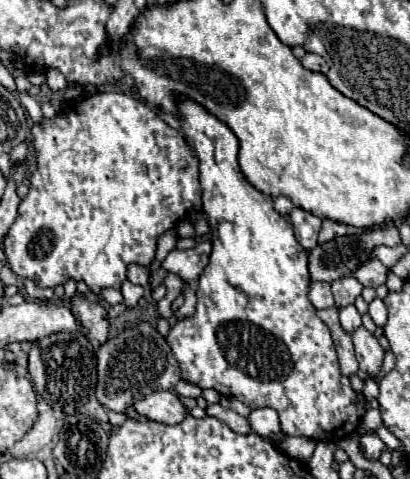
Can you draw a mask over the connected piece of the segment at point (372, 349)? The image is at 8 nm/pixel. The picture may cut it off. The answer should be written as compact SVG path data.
M363 326L353 330L351 340L355 344L355 354L357 354L359 368L363 372L367 372L369 378L375 378L379 368L381 368L381 364L383 364L385 350L379 346L377 338L367 328L363 328Z

